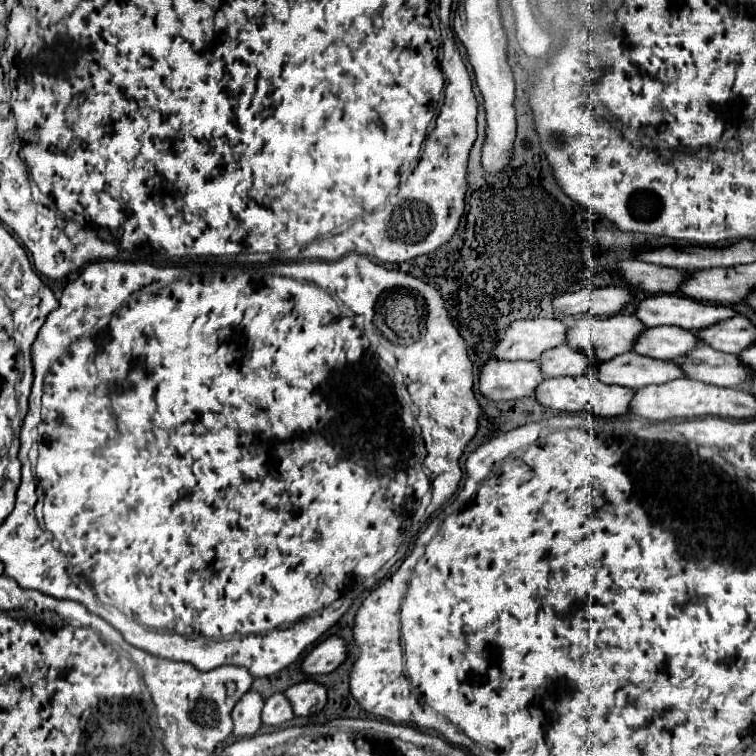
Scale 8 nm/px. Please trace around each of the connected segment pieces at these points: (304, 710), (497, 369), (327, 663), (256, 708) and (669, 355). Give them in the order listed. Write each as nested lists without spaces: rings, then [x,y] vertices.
[[[305,679],[285,691],[285,697],[293,705],[295,715],[315,715],[319,713],[327,703],[327,689],[321,683],[315,683],[311,679]]]
[[[489,361],[481,369],[479,389],[493,401],[535,397],[537,387],[545,381],[541,363],[525,361]]]
[[[331,635],[321,641],[305,659],[303,671],[307,675],[315,673],[331,673],[347,659],[347,641],[339,635]]]
[[[247,691],[237,705],[233,707],[233,735],[235,737],[251,737],[261,727],[261,709],[263,709],[263,697],[257,691]]]
[[[653,327],[639,337],[635,353],[675,361],[687,355],[697,345],[701,343],[697,343],[697,335],[693,335],[691,331],[685,331],[681,327]]]

